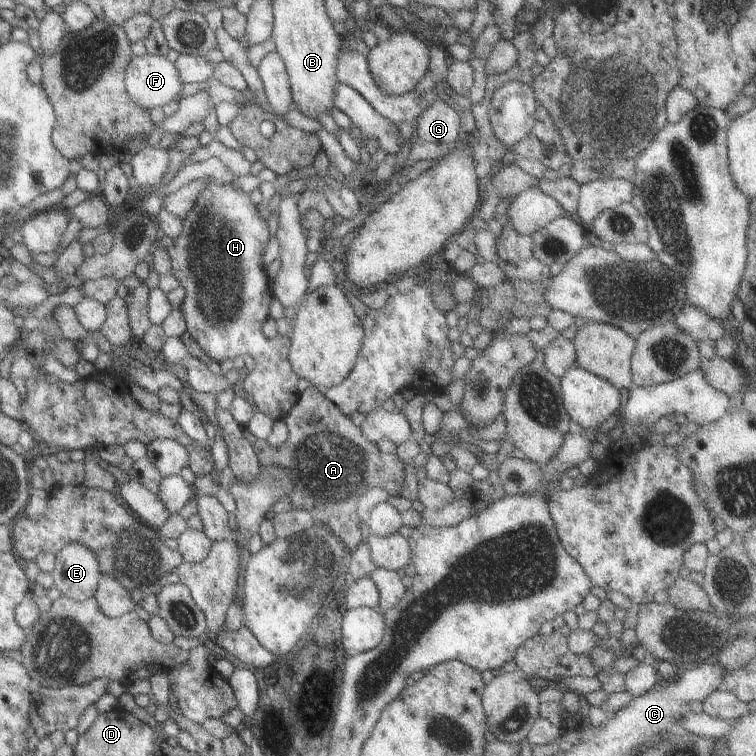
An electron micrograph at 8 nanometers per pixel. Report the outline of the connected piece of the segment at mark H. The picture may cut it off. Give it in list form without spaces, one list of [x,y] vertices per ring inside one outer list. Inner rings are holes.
[[[209,180],[205,186],[196,194],[194,198],[194,202],[189,208],[189,212],[185,215],[185,218],[181,219],[181,232],[179,232],[179,236],[177,238],[172,239],[172,244],[170,247],[166,248],[167,254],[170,257],[170,273],[174,275],[176,279],[178,279],[178,285],[183,287],[185,290],[185,296],[179,305],[178,309],[183,315],[183,320],[185,321],[185,328],[187,334],[197,342],[197,346],[201,348],[201,352],[207,356],[207,358],[211,358],[212,361],[217,360],[217,362],[222,362],[225,360],[229,360],[235,358],[235,356],[251,356],[253,358],[253,362],[255,362],[255,366],[251,368],[251,371],[245,372],[243,377],[241,378],[241,393],[245,396],[249,397],[249,401],[257,406],[257,410],[269,416],[274,420],[282,419],[286,412],[291,410],[291,407],[295,402],[297,402],[297,397],[299,392],[297,391],[297,379],[298,376],[291,370],[287,353],[289,348],[290,340],[287,336],[276,335],[274,338],[266,338],[261,332],[261,326],[265,320],[267,320],[267,310],[269,310],[269,302],[271,302],[271,292],[270,289],[267,288],[269,285],[269,278],[263,270],[261,264],[261,254],[263,250],[265,250],[265,246],[268,241],[268,229],[267,222],[262,219],[257,211],[257,206],[251,202],[249,198],[249,193],[241,192],[239,190],[234,190],[229,188],[229,184],[223,184],[223,182],[217,182],[217,180]]]

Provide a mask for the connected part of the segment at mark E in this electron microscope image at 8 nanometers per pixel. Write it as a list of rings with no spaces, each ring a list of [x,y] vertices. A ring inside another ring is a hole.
[[[79,541],[69,542],[54,554],[53,584],[61,597],[82,601],[93,597],[99,580],[99,567],[92,550],[81,546]]]

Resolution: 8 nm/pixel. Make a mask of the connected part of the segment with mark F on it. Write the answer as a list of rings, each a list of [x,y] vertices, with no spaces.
[[[145,53],[140,56],[132,55],[127,62],[124,89],[137,106],[149,111],[178,99],[182,84],[174,63],[165,57]]]

